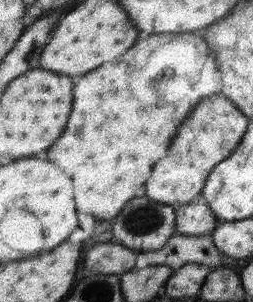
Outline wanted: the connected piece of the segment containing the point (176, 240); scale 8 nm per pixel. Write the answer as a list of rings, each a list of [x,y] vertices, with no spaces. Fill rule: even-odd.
[[[176,231],[165,247],[149,252],[146,257],[149,265],[165,265],[175,270],[186,264],[202,264],[213,271],[222,265],[211,234],[196,237]]]

